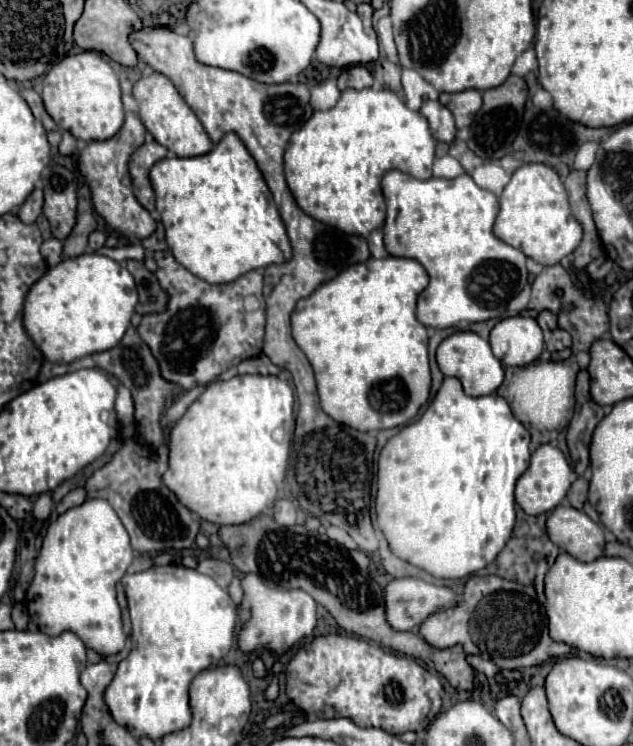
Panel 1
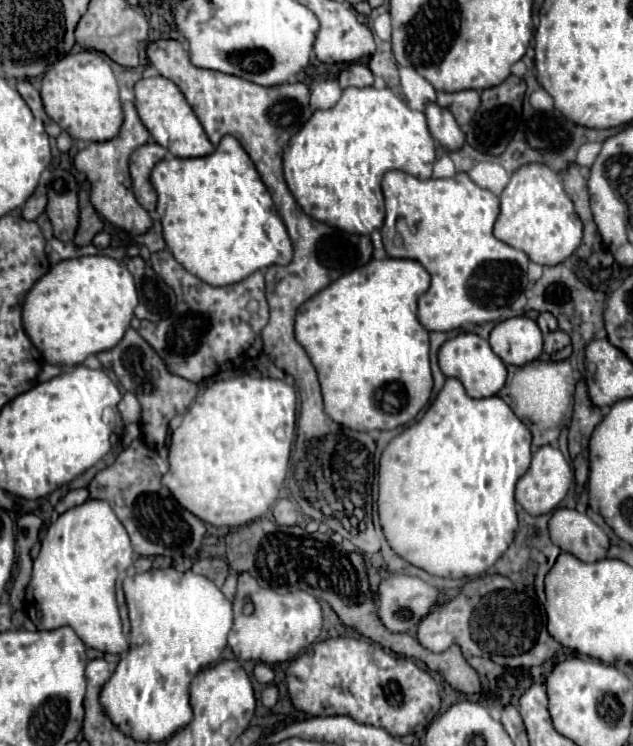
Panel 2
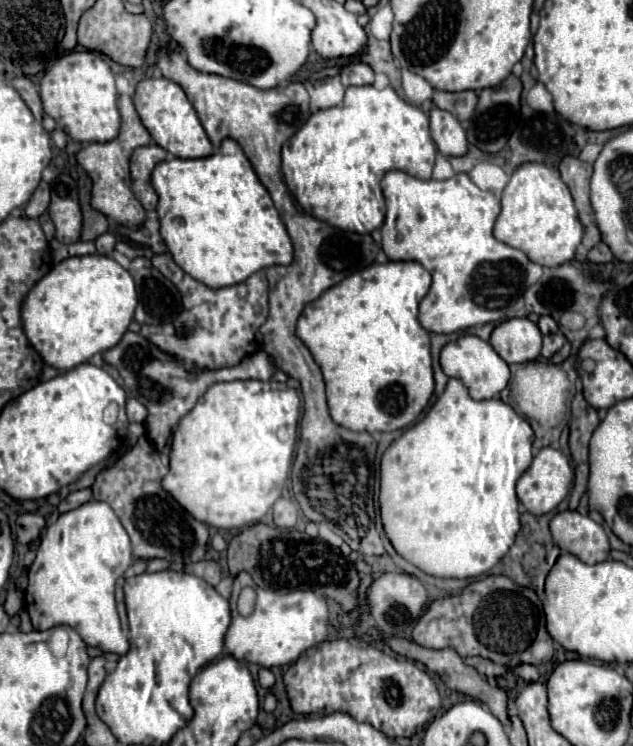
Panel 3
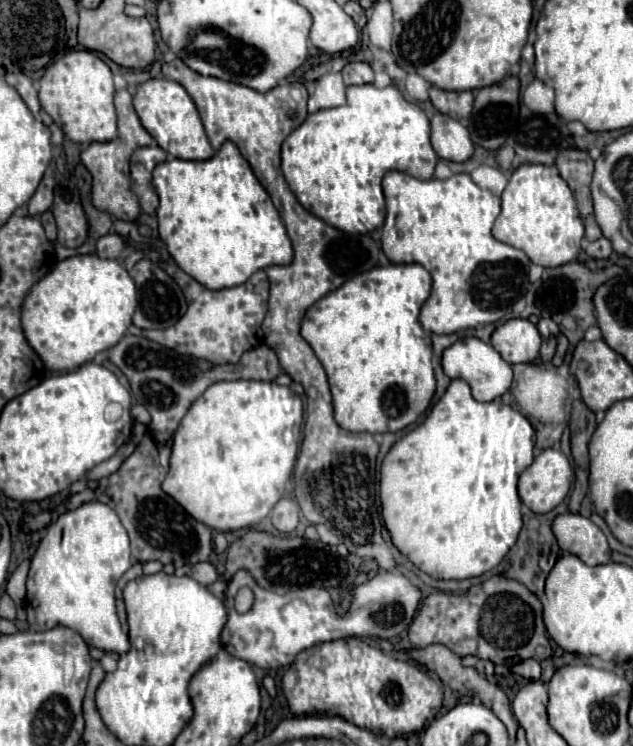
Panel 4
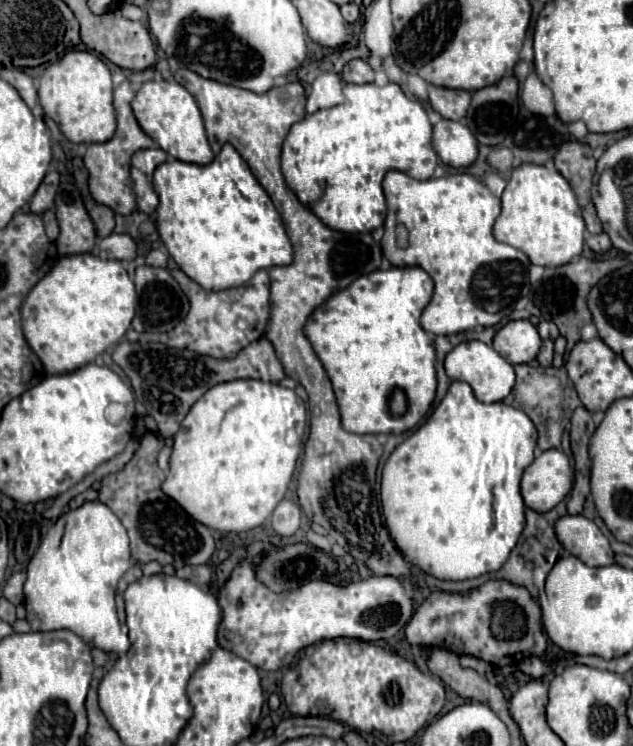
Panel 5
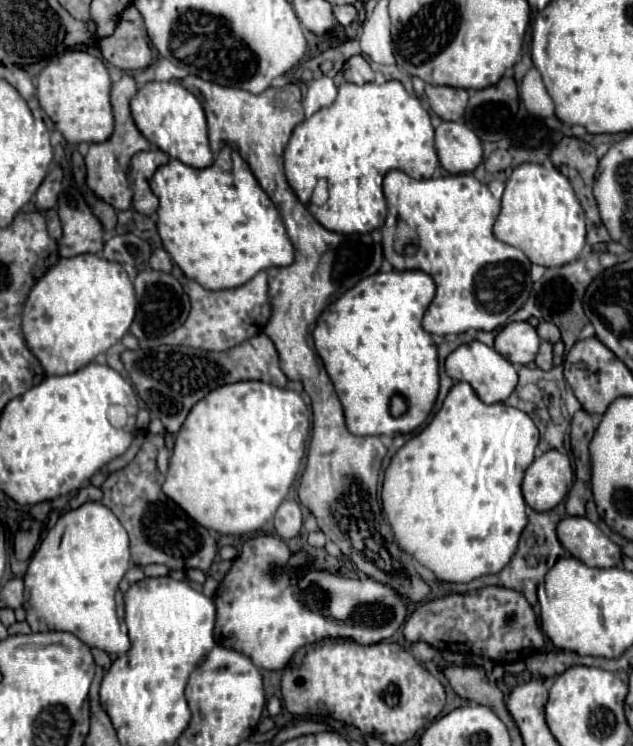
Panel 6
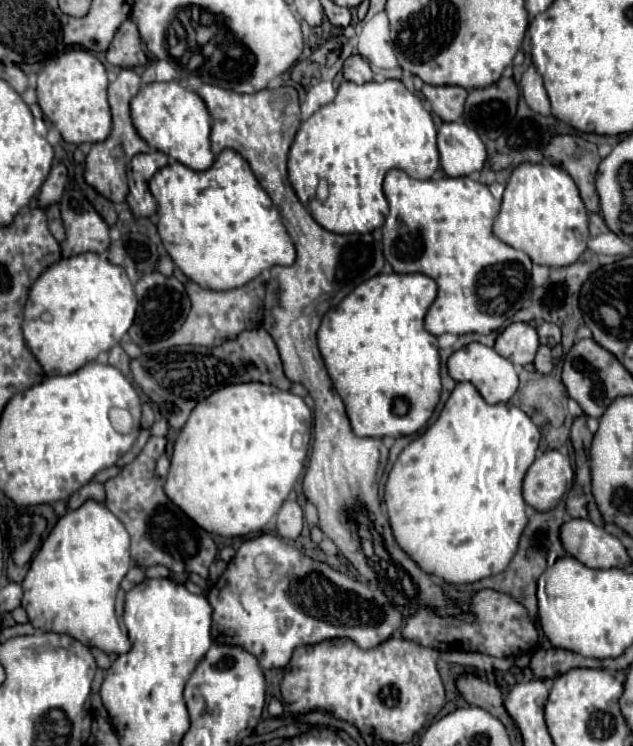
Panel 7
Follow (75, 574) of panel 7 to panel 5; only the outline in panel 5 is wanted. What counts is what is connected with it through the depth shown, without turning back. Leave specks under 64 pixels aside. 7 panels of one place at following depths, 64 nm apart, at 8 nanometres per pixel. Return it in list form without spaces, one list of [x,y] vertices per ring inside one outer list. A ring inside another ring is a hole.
[[[84,502],[76,510],[68,510],[58,518],[58,522],[48,530],[46,538],[38,546],[36,554],[26,566],[28,580],[24,584],[24,608],[26,620],[34,632],[48,632],[48,630],[70,630],[88,646],[100,648],[104,652],[118,652],[124,654],[130,648],[128,628],[121,625],[116,616],[114,594],[118,580],[130,568],[130,548],[128,548],[128,534],[118,516],[102,502]]]

